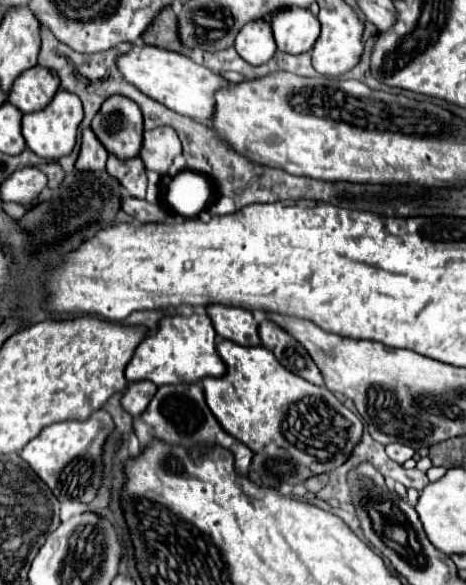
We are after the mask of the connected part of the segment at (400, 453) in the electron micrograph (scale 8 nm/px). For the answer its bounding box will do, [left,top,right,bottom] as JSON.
[386,444,414,464]

